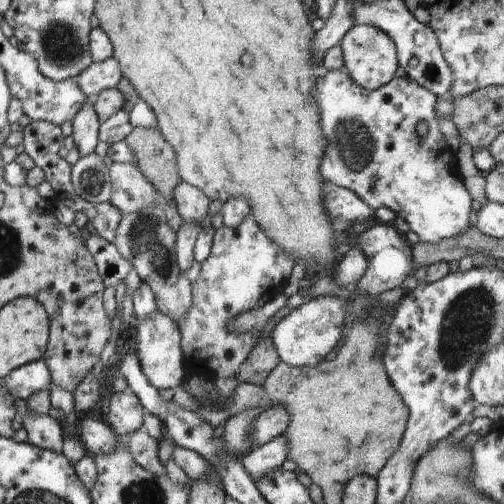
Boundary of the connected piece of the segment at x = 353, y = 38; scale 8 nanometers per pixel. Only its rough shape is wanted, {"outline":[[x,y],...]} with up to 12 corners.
{"outline":[[356,24],[340,44],[343,70],[364,89],[391,83],[395,42]]}

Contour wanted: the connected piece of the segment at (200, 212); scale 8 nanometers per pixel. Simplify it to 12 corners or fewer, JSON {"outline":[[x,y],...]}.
{"outline":[[181,181],[173,198],[186,224],[204,228],[211,201],[196,186]]}

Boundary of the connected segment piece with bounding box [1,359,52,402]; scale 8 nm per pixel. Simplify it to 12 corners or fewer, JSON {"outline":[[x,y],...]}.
{"outline":[[42,359],[16,368],[1,383],[26,402],[52,386]]}

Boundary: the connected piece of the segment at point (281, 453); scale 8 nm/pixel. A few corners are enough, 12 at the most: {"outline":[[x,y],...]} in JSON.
{"outline":[[284,436],[250,450],[240,462],[252,481],[281,469],[290,455]]}

